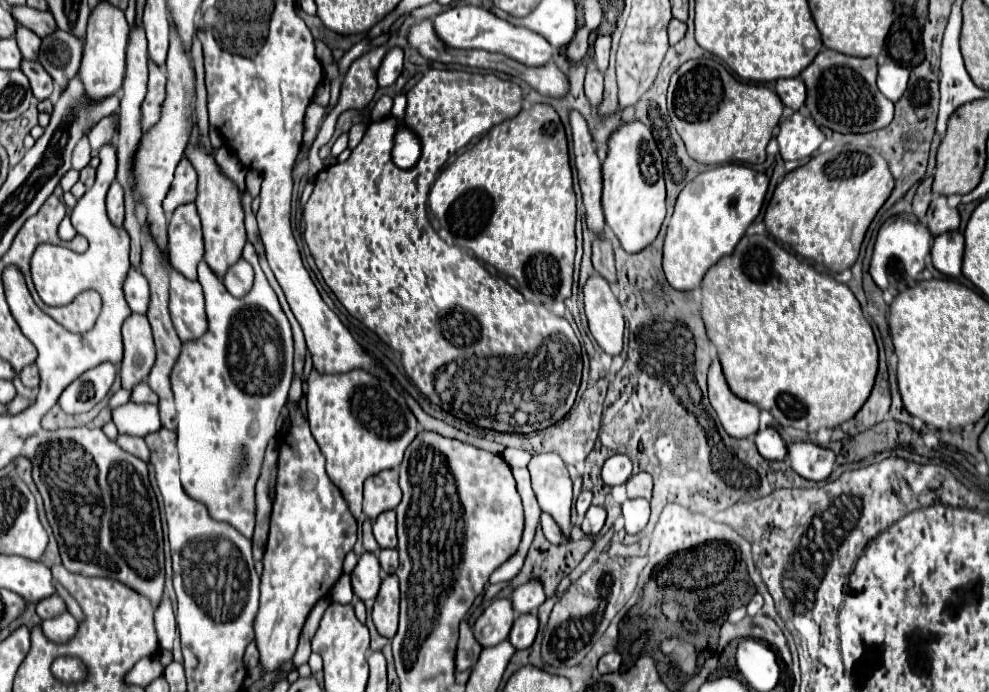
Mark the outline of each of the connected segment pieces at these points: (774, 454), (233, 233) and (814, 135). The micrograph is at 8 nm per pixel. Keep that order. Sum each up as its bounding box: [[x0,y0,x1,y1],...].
[[753,426,787,460],[185,146,247,278],[777,112,825,160]]

